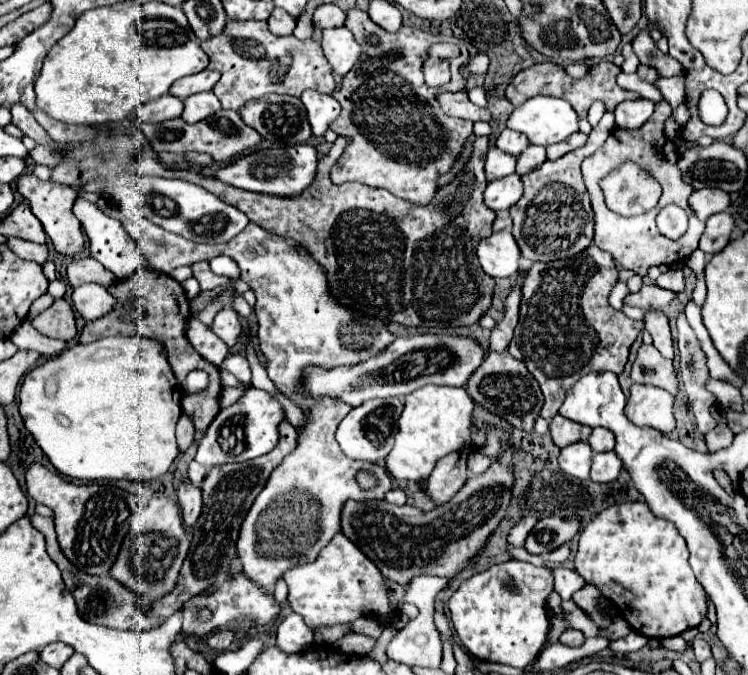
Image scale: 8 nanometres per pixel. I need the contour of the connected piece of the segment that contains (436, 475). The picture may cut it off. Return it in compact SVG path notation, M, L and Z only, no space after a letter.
M450 453L436 463L432 475L428 477L428 493L436 505L450 501L456 491L466 483L466 457L468 455Z

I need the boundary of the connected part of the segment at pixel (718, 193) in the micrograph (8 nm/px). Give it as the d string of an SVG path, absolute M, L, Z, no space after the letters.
M700 189L700 191L694 191L690 195L690 207L692 211L696 213L696 217L700 221L706 221L710 215L714 213L720 213L720 211L726 211L728 205L730 205L730 195L722 189Z

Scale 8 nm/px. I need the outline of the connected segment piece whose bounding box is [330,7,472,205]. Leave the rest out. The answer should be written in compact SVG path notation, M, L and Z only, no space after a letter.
M356 7L346 11L344 25L362 47L362 55L360 67L348 71L342 77L340 91L334 91L334 99L342 105L342 111L330 123L330 129L352 137L352 141L334 163L330 179L334 185L358 181L370 187L382 187L400 199L426 205L436 191L438 175L452 167L464 141L472 135L472 121L452 119L440 111L440 105L434 99L436 93L458 91L458 83L430 89L422 77L422 61L426 59L430 45L440 41L460 41L456 37L434 35L414 27L386 33L366 11Z

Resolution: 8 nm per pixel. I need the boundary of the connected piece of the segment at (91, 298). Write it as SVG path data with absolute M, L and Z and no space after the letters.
M84 283L84 285L76 287L72 293L72 303L86 321L104 317L116 305L110 291L102 285L94 285L94 283Z

